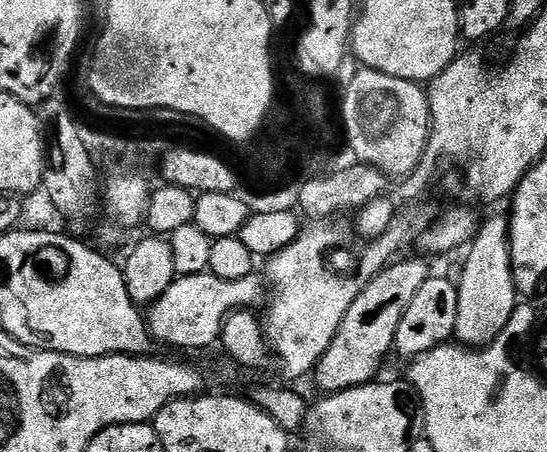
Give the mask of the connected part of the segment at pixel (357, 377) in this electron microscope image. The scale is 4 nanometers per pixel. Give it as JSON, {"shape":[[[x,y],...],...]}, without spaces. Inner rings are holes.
{"shape":[[[401,260],[387,264],[379,276],[364,286],[356,302],[348,306],[348,314],[344,314],[344,322],[340,322],[340,330],[336,330],[336,338],[332,338],[332,346],[328,346],[314,367],[312,380],[318,383],[319,393],[343,392],[371,383],[377,377],[374,375],[381,370],[386,355],[394,348],[396,330],[400,330],[404,310],[412,306],[412,298],[420,294],[424,282],[432,275],[432,269],[422,260]]]}

